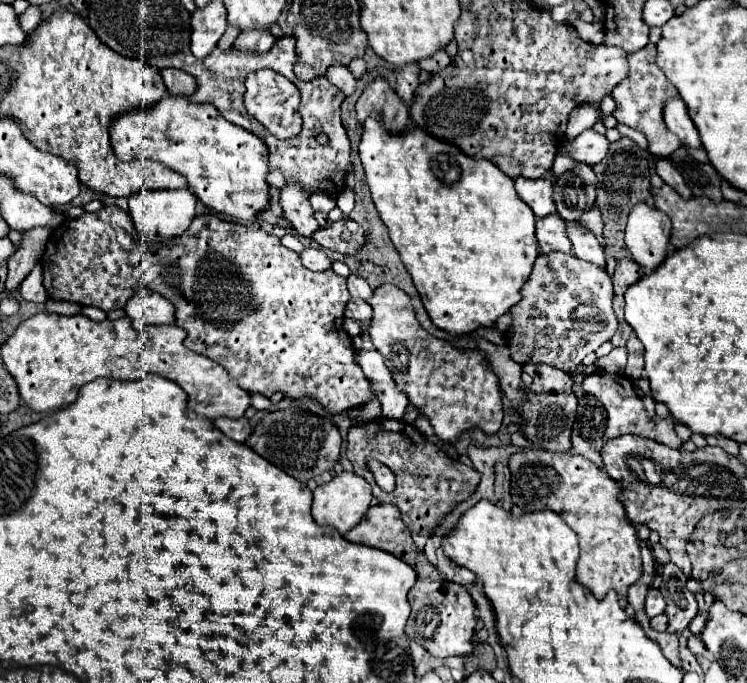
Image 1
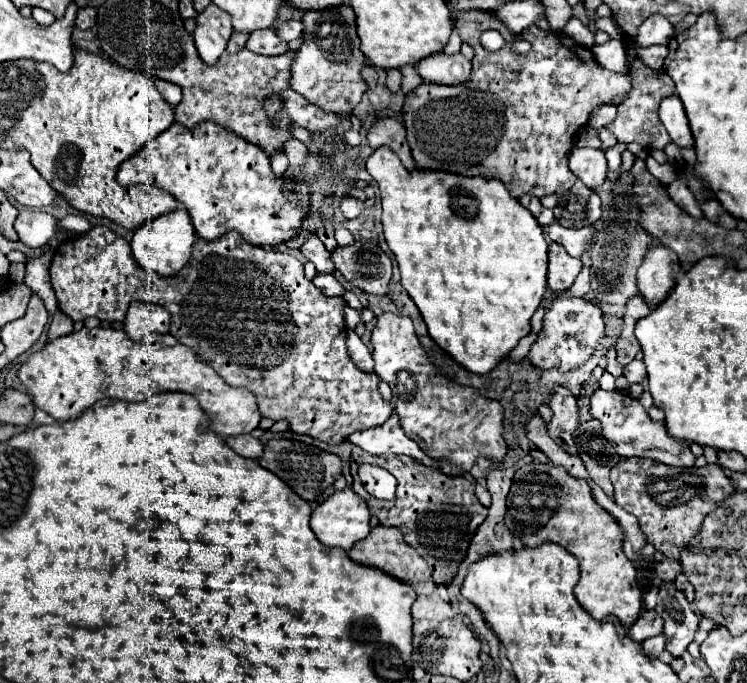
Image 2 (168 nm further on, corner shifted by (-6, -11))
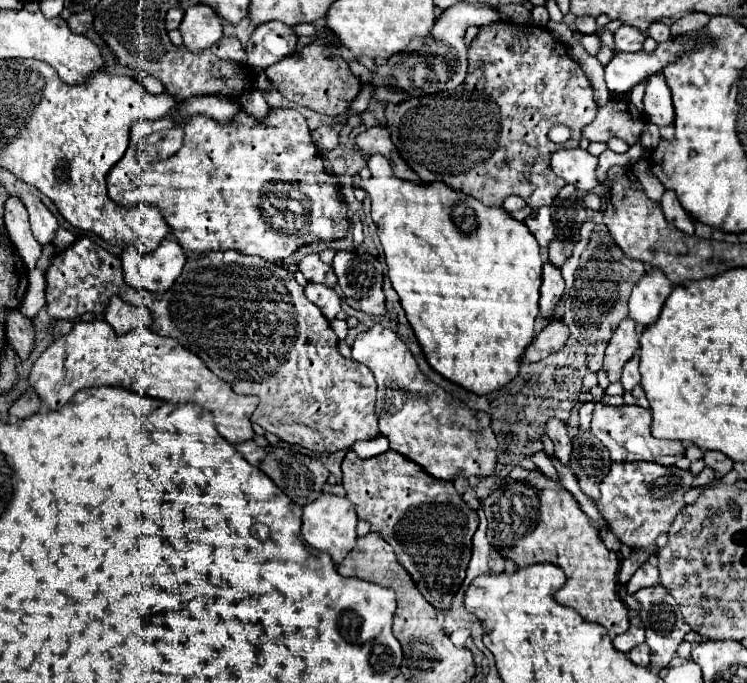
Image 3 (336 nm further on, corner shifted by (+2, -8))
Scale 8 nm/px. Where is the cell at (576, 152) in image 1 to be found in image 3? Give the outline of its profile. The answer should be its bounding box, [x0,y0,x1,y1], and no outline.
[551,149,597,191]

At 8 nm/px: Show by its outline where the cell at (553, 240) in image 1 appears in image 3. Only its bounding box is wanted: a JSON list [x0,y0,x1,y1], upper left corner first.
[541,263,565,321]

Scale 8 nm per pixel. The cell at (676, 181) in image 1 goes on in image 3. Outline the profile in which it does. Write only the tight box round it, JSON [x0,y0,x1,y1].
[659,191,695,235]

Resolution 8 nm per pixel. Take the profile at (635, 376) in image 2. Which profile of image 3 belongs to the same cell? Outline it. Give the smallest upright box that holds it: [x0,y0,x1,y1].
[621,355,641,391]

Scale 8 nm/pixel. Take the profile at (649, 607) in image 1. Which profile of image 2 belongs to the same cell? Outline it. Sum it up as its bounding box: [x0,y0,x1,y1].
[629,610,663,642]

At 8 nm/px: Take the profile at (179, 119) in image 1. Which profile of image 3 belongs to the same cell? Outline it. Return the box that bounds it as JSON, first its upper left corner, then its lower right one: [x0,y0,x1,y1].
[107,107,349,265]

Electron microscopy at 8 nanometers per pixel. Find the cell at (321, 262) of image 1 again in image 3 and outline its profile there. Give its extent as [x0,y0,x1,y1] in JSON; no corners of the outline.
[305,283,341,321]

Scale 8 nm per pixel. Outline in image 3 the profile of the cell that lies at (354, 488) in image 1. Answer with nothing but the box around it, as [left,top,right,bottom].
[301,493,357,565]

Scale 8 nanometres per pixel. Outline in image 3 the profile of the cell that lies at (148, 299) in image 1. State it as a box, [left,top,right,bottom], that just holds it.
[105,297,151,335]

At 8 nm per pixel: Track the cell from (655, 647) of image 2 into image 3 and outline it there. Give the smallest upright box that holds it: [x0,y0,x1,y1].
[629,643,649,667]

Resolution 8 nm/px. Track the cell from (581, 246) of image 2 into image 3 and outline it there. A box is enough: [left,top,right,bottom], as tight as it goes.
[523,207,555,249]

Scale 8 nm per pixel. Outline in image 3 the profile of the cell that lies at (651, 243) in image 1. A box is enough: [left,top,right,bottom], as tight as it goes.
[629,269,671,335]

